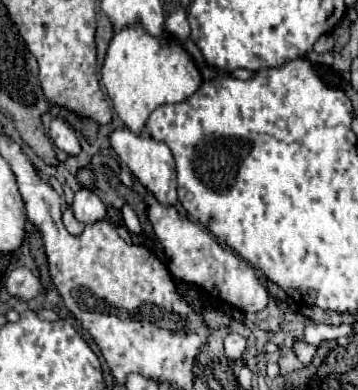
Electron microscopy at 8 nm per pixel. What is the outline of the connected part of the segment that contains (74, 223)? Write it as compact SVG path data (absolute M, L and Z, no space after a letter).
M67 207L67 209L63 211L63 223L65 223L67 231L69 231L69 233L73 233L73 235L79 235L79 233L83 231L83 223L79 223L79 221L73 217L71 207Z

